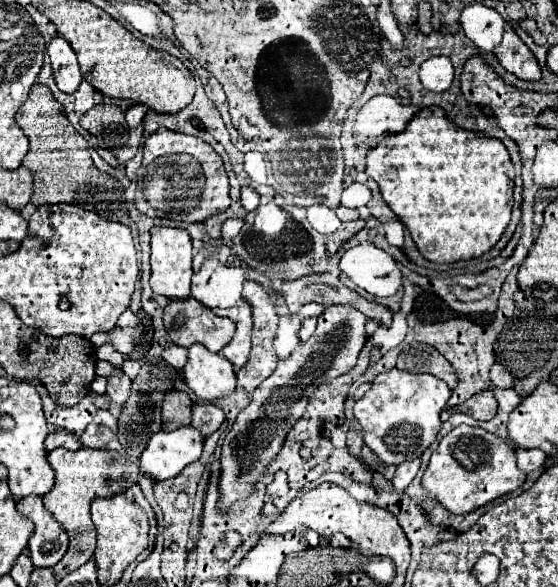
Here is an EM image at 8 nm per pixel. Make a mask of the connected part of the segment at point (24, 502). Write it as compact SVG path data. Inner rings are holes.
M29 495L17 501L17 511L31 519L35 533L29 539L29 557L35 567L53 567L67 551L67 533L55 517L43 507L39 495Z

